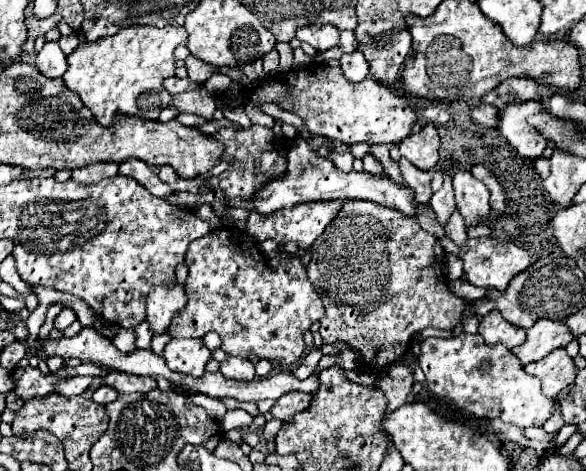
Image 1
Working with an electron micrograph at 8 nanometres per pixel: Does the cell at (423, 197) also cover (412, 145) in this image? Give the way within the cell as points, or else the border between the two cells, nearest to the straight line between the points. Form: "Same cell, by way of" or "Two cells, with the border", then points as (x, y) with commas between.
Two cells, with the border (397, 162), (399, 158), (406, 158), (418, 169), (432, 171)

